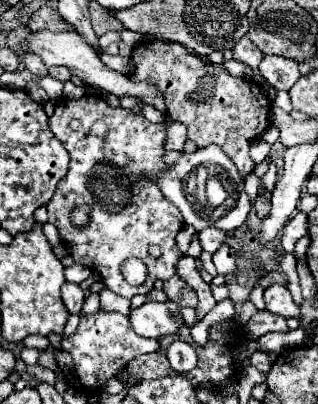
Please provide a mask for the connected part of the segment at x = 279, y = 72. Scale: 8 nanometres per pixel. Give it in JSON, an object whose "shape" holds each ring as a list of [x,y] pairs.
{"shape":[[[264,56],[264,60],[258,64],[258,70],[268,84],[272,84],[276,90],[286,90],[286,92],[300,78],[298,64],[288,62],[288,58],[280,56]]]}

